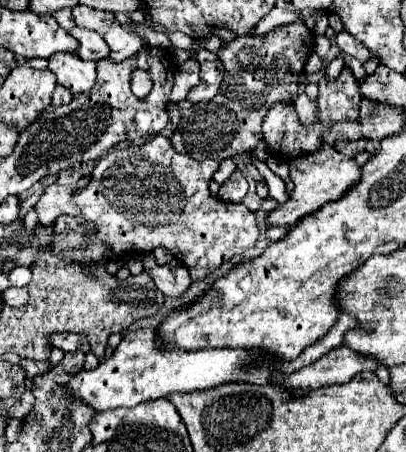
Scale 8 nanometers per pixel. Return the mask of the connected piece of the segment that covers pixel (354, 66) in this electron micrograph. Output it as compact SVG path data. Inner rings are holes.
M339 52L338 57L342 58L344 62L352 69L352 73L356 75L356 79L362 79L362 75L366 75L366 71L364 71L362 63L356 58L344 52Z

